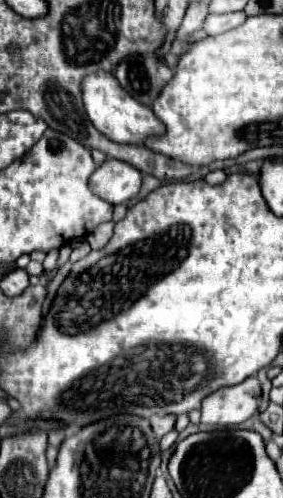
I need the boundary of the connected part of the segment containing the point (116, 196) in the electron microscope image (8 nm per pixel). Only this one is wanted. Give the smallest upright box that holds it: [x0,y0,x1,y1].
[89,159,141,205]

